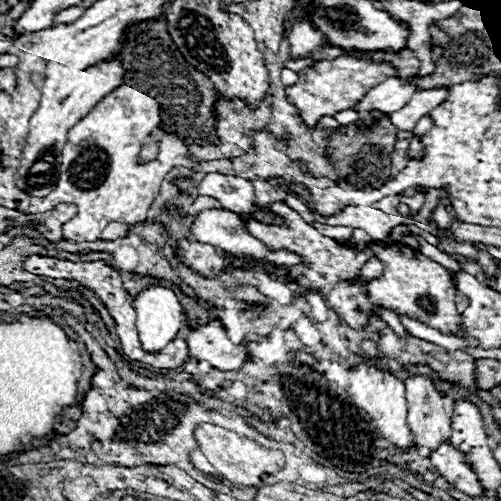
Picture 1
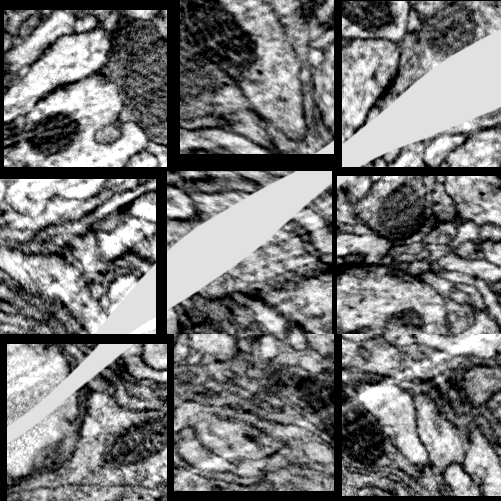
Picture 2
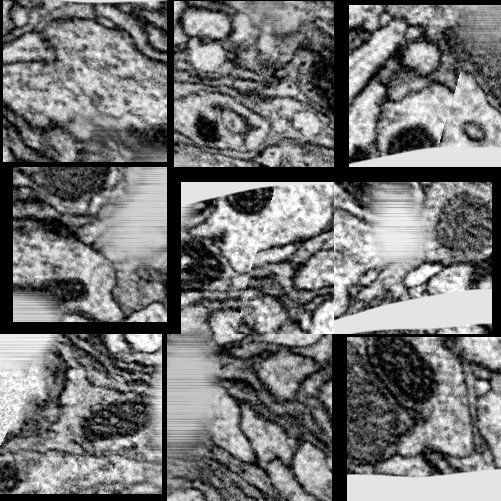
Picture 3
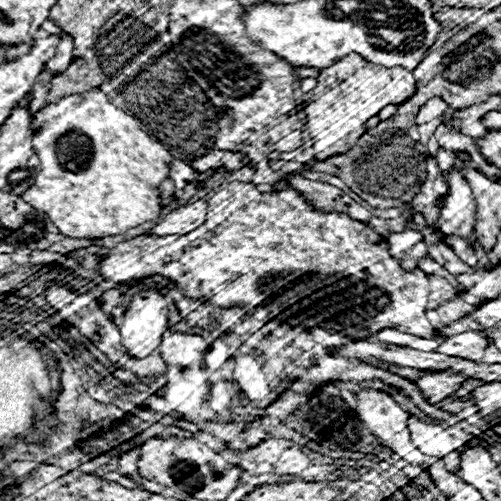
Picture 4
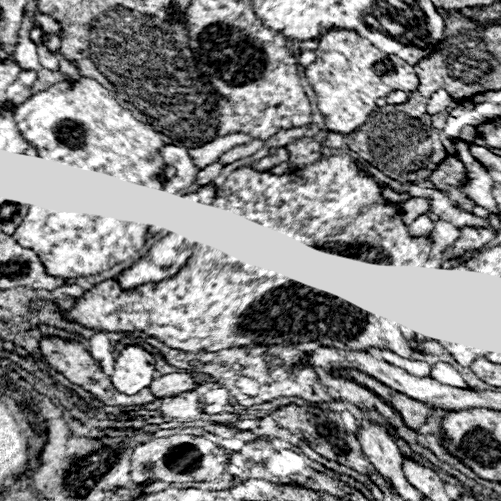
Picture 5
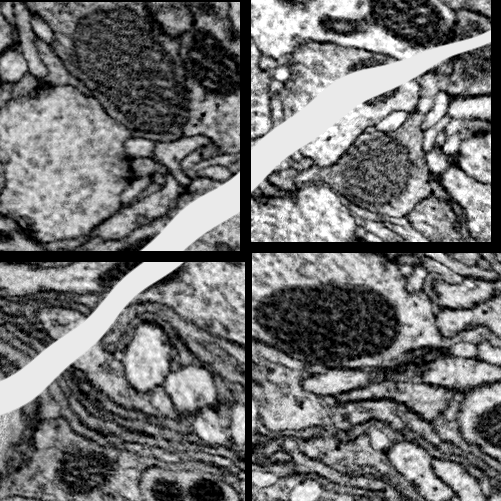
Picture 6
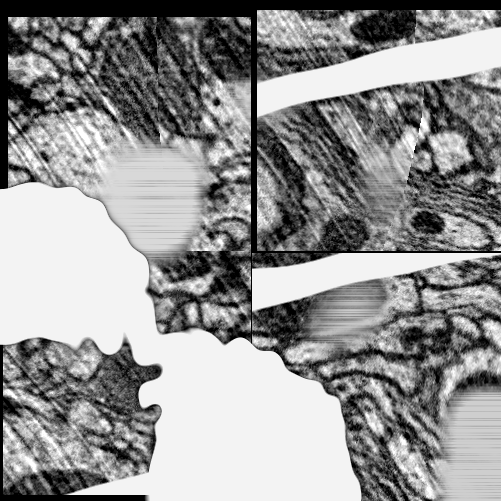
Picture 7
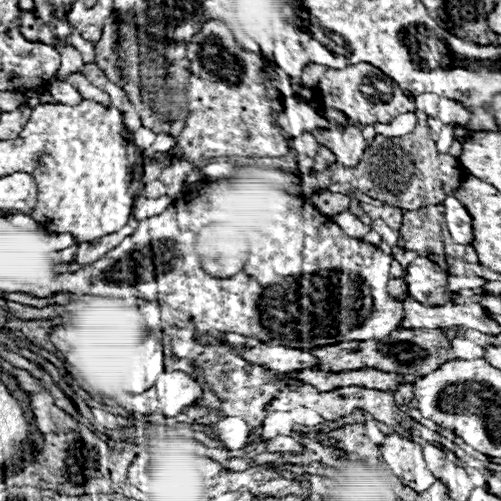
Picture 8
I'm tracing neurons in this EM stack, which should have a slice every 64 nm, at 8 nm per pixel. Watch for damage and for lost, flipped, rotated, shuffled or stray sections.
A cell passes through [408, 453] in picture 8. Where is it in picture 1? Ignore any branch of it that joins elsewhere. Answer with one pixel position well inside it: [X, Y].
[386, 400]

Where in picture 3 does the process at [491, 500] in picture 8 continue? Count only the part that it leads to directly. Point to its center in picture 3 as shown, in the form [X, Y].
[309, 466]

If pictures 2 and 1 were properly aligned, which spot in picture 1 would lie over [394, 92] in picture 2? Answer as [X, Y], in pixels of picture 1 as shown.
[387, 101]

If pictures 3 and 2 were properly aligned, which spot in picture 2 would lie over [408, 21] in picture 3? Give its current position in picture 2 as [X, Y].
[71, 22]

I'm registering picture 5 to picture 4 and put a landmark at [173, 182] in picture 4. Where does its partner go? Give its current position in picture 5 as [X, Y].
[176, 172]

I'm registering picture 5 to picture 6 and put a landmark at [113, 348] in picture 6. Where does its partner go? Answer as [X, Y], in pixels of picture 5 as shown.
[102, 369]

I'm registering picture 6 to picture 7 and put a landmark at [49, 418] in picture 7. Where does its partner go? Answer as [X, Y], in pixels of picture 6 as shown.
[293, 211]

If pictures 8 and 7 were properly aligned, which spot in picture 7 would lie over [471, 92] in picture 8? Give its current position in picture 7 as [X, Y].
[235, 294]

